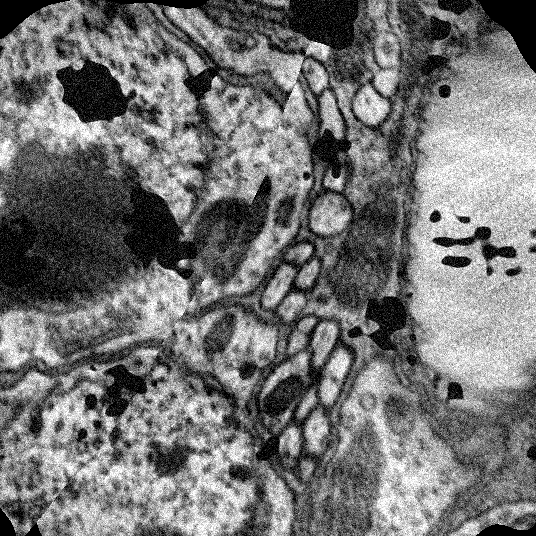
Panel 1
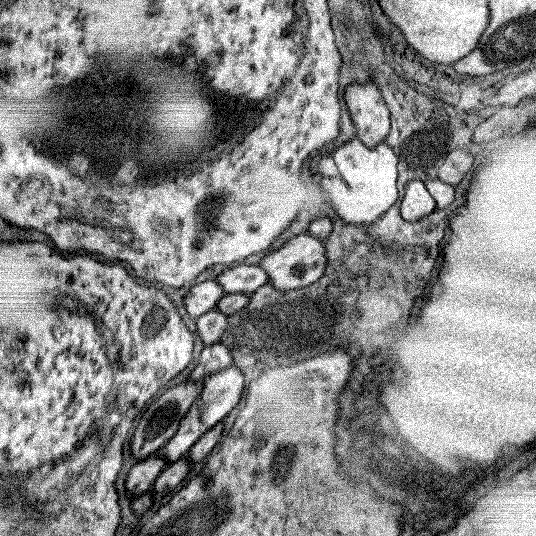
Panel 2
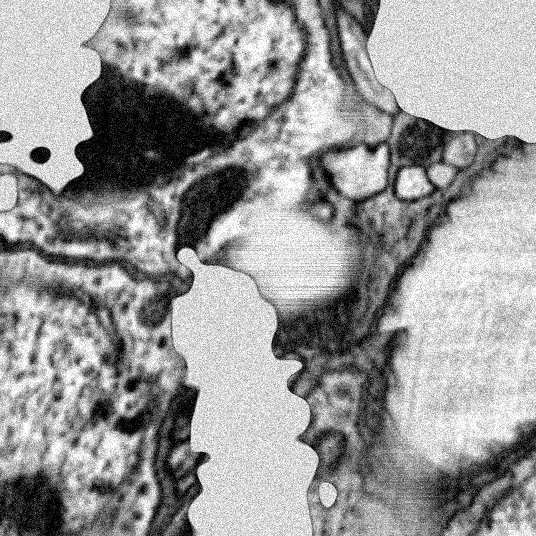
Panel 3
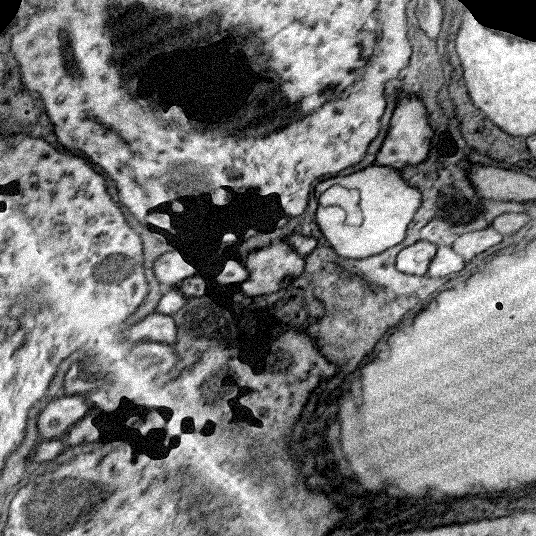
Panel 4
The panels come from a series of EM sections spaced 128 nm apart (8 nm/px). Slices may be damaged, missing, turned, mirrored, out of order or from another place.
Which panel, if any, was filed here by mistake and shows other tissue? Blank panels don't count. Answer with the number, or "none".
none

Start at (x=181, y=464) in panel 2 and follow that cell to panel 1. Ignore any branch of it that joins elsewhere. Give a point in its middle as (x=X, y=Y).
(x=317, y=431)

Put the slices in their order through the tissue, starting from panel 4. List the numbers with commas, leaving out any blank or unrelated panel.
4, 2, 3, 1

